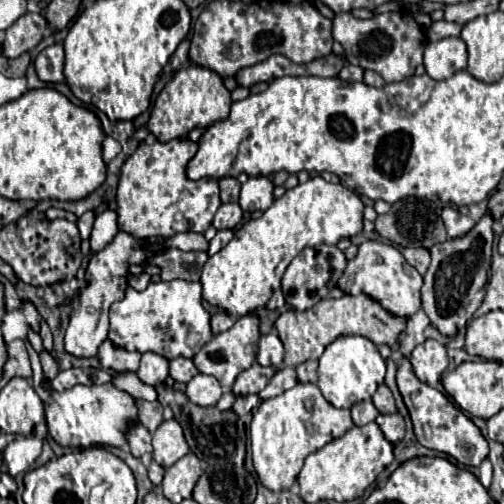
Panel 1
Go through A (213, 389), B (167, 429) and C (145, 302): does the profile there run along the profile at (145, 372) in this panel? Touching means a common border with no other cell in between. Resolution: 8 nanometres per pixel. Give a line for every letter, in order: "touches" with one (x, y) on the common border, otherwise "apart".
A: apart
B: apart
C: touches (157, 354)

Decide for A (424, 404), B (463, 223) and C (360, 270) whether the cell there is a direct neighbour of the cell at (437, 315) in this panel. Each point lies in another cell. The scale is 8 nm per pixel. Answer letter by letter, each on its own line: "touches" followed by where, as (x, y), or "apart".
A: apart
B: touches (466, 233)
C: touches (420, 292)

